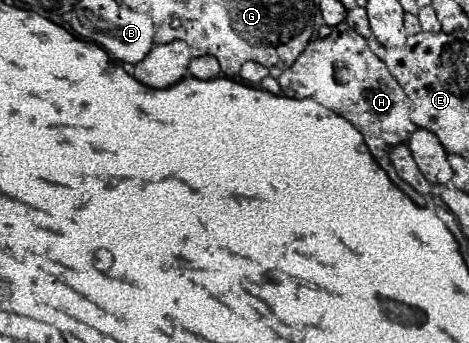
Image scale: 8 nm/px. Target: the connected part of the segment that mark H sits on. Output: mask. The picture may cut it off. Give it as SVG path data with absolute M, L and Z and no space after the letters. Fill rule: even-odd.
M348 23L336 25L326 39L308 43L302 55L292 63L292 67L278 77L278 83L282 87L282 95L292 99L310 97L326 109L332 109L336 115L348 119L364 137L364 145L368 147L376 163L388 173L388 179L418 207L428 207L428 201L418 195L412 187L402 183L396 177L394 167L390 165L390 155L394 147L406 143L416 131L416 125L408 117L408 97L404 95L396 79L390 75L386 65L376 59L374 53L368 49L366 39L362 39L362 35L358 35ZM338 73L344 73L344 79L340 79Z

